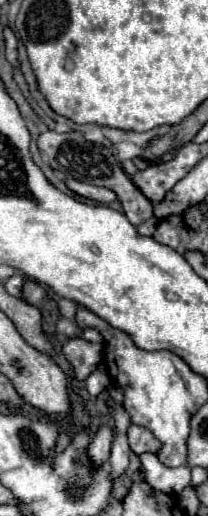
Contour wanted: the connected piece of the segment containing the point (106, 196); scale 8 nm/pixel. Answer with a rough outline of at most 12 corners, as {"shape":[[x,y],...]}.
{"shape":[[65,179],[77,195],[99,203],[119,201],[117,193],[107,187]]}

